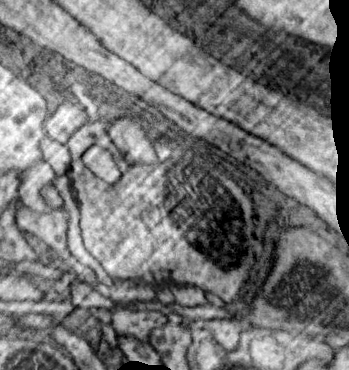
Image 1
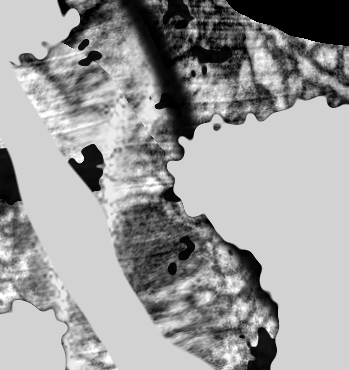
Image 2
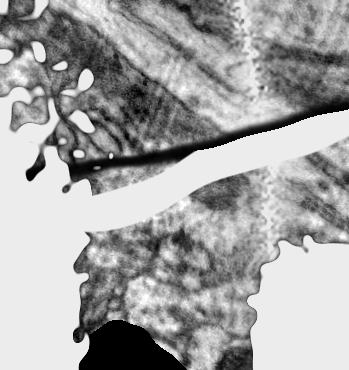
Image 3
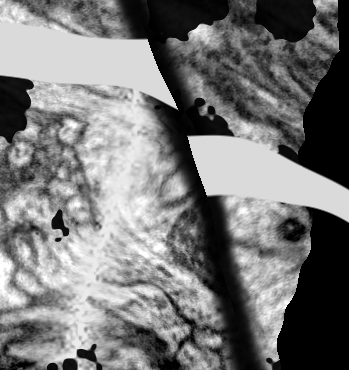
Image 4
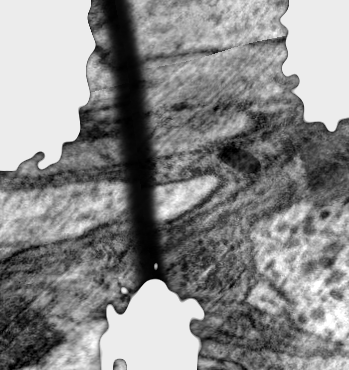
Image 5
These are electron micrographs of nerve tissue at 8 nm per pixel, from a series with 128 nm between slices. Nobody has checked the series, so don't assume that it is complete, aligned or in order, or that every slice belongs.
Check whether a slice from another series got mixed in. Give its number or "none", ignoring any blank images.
2

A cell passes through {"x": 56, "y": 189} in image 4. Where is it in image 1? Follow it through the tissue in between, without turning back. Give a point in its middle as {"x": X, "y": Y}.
{"x": 5, "y": 243}

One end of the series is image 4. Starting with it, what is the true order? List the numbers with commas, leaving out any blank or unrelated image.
4, 1, 3, 5

